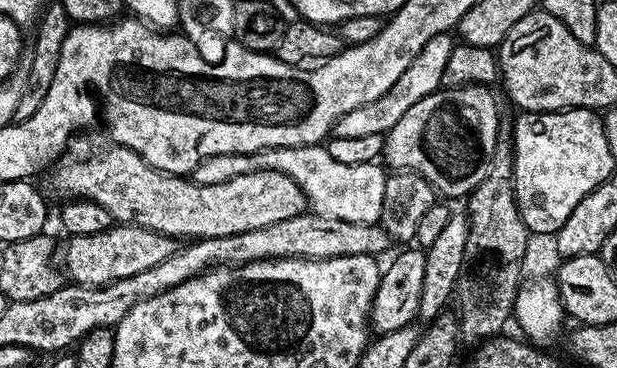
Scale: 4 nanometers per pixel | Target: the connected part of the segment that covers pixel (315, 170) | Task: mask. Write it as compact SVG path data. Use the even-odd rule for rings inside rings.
M309 144L291 148L267 148L264 152L213 156L196 165L192 179L196 184L215 184L228 182L240 174L272 170L288 174L288 178L296 181L306 195L309 207L317 215L340 218L344 222L377 224L382 218L387 177L387 173L381 172L378 167L377 163L344 166L344 162L336 162L336 158L332 158L332 154L328 154L328 150L322 144Z

